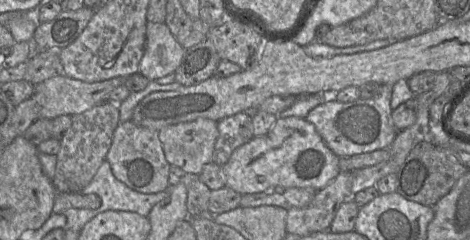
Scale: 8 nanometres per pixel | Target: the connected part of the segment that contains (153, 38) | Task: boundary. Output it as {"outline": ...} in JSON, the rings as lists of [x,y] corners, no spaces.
{"outline":[[[147,22],[146,26],[146,46],[139,64],[139,73],[155,81],[175,73],[185,49],[165,23]]]}

